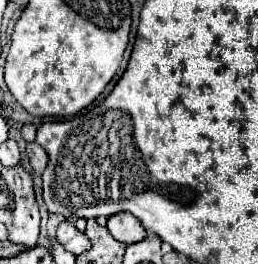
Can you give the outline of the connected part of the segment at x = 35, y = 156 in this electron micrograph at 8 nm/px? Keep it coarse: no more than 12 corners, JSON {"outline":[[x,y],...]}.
{"outline":[[35,141],[27,143],[27,157],[33,171],[41,175],[47,153]]}

